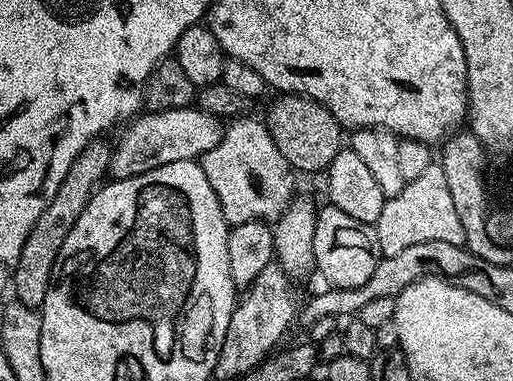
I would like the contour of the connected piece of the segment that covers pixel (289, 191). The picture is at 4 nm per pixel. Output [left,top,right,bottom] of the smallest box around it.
[201,119,296,226]

